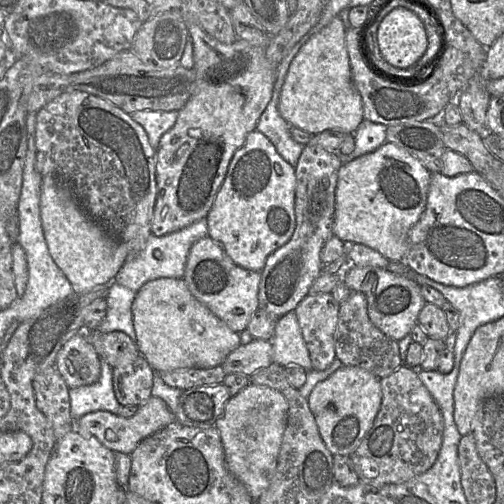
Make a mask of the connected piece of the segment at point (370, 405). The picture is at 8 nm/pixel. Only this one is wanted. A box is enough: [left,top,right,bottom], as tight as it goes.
[309,365,382,456]

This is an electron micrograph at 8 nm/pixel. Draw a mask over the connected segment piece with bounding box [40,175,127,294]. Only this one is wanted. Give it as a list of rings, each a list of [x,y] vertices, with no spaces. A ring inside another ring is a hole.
[[[53,175],[42,176],[40,218],[49,252],[54,262],[70,281],[74,293],[86,293],[101,285],[110,285],[115,281],[116,274],[127,261],[126,247],[80,208],[63,183]]]

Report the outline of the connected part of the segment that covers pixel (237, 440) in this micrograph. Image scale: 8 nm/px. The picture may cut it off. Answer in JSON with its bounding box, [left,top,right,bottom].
[215,383,288,502]

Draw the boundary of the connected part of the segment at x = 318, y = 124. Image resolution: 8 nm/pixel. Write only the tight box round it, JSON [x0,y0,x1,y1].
[278,16,363,135]

